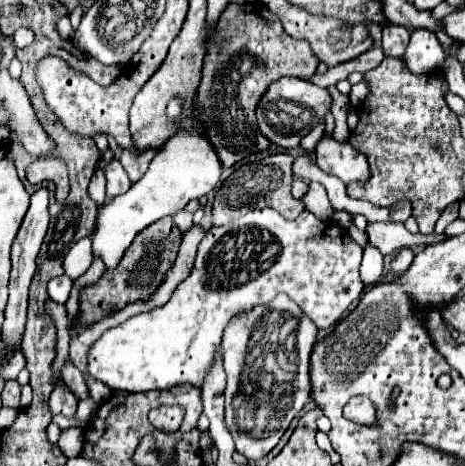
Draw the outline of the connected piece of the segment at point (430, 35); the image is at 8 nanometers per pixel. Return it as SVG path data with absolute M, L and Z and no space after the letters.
M418 28L410 36L410 44L402 56L402 62L406 62L406 68L412 74L426 74L430 70L440 70L444 66L444 48L440 46L434 32Z

